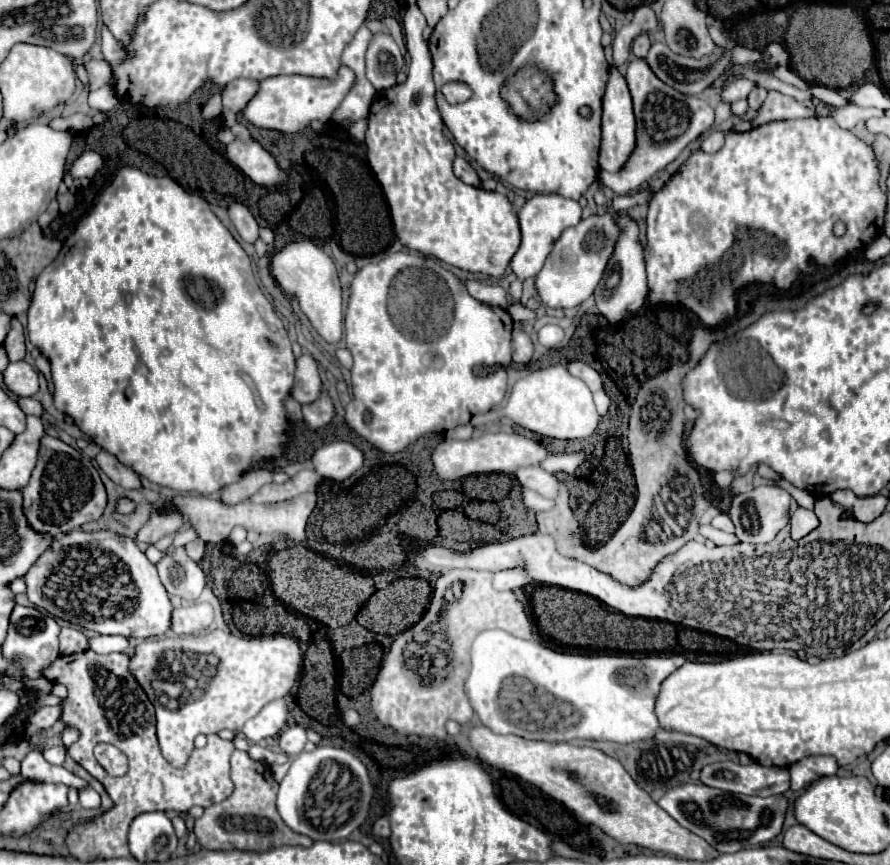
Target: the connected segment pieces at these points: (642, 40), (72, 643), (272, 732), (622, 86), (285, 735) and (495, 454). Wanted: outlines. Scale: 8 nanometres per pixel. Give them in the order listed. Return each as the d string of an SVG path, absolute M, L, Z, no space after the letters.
M641 34L641 36L637 36L637 38L633 40L631 50L633 50L633 54L635 54L637 58L645 58L645 56L647 56L647 52L649 52L649 46L651 46L649 38L647 38L645 34Z
M61 628L61 634L59 634L59 650L63 654L75 654L75 652L83 652L89 648L89 640L85 636L83 630L79 628Z
M285 698L273 700L255 718L247 720L241 732L251 742L261 742L263 738L275 738L285 728L287 716L289 716L287 700Z
M611 68L607 90L603 96L603 138L599 152L599 168L607 172L617 172L625 164L633 146L635 146L635 116L633 116L631 96L625 78L619 74L617 68Z
M291 726L291 728L285 728L281 734L279 734L279 746L285 754L289 756L295 756L303 750L307 742L307 736L305 736L305 728L301 726Z
M485 434L479 438L469 440L443 440L431 454L435 472L441 480L459 480L471 474L489 474L489 472L503 472L513 474L519 466L533 466L539 464L547 456L547 450L521 436L521 434Z

